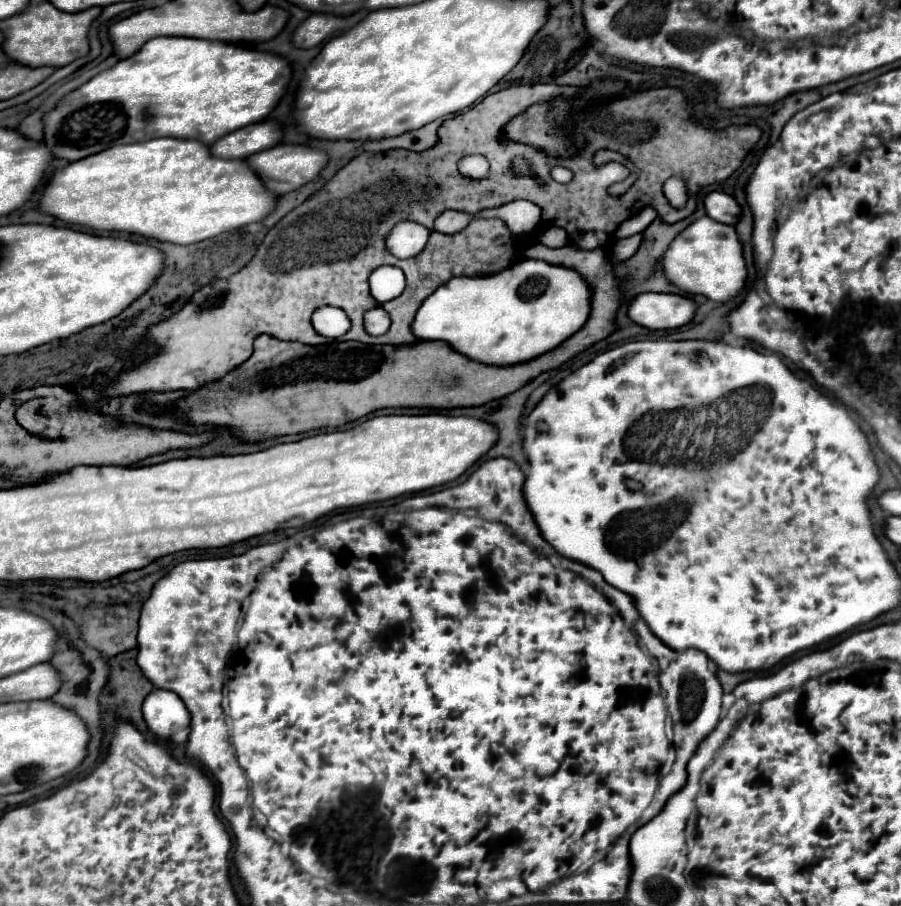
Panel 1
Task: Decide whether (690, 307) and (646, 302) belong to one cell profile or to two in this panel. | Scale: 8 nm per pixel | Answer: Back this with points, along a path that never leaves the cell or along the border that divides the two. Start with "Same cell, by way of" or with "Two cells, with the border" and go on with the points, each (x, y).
Same cell, by way of (671, 299)

